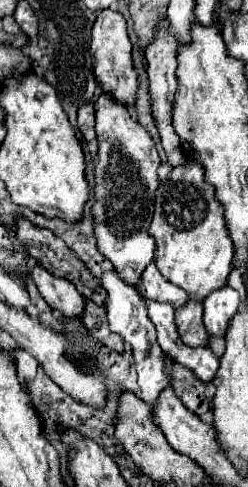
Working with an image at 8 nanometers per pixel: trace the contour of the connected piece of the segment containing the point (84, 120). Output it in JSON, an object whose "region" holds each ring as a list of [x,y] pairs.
{"region":[[[93,101],[85,103],[79,107],[79,117],[77,117],[77,123],[79,123],[79,129],[85,137],[85,143],[87,143],[87,149],[91,155],[97,155],[97,139],[95,139],[95,107],[93,107]]]}

